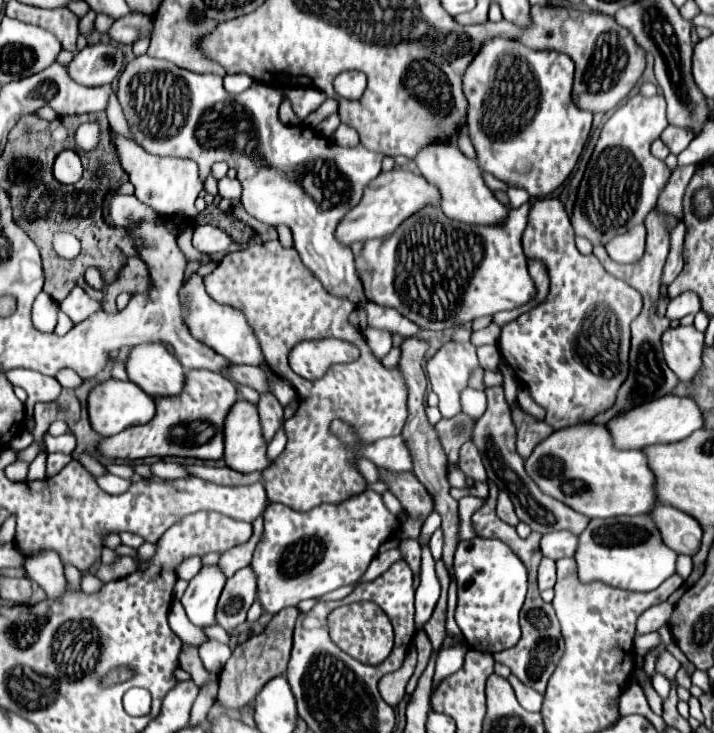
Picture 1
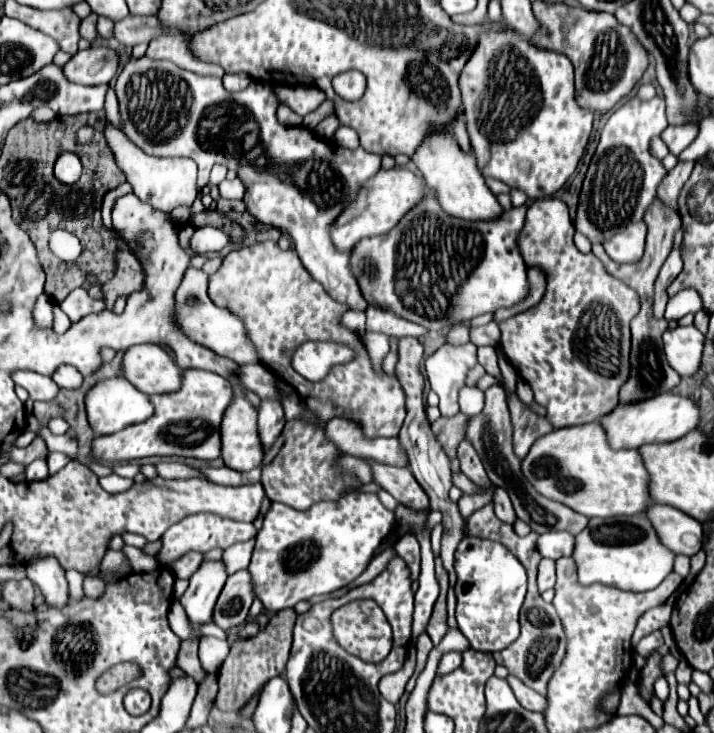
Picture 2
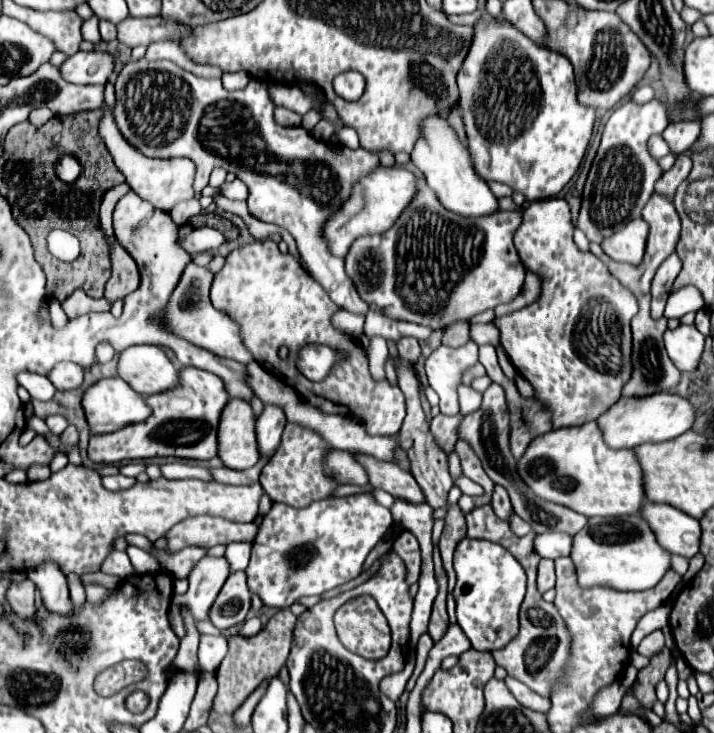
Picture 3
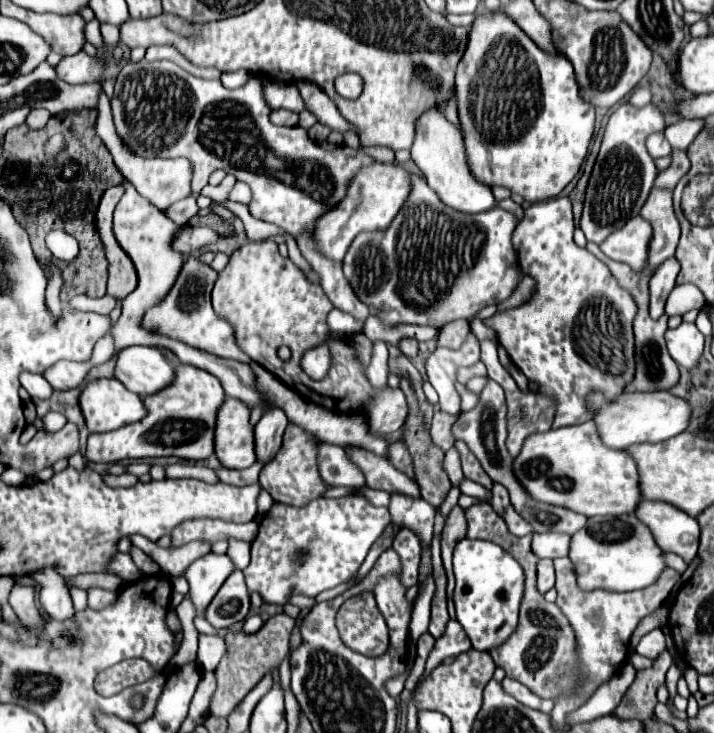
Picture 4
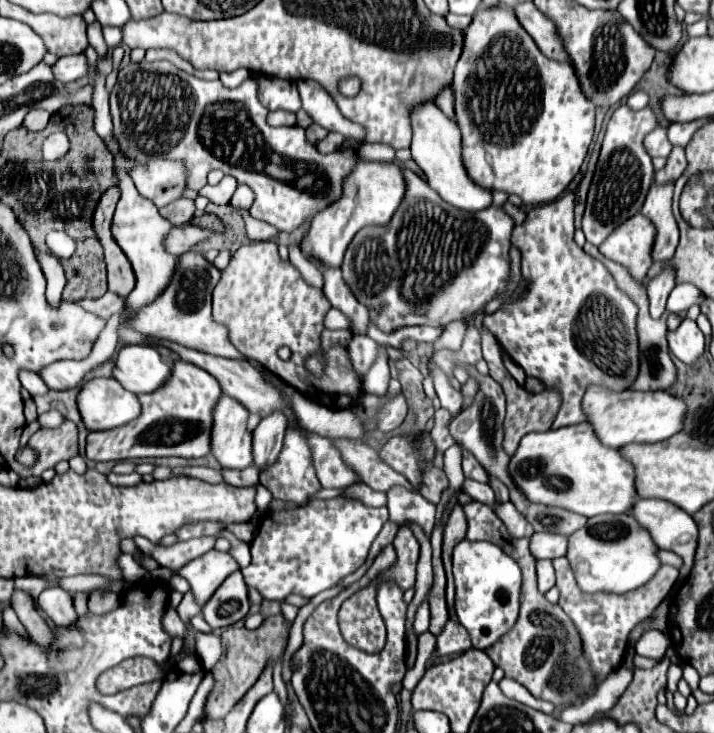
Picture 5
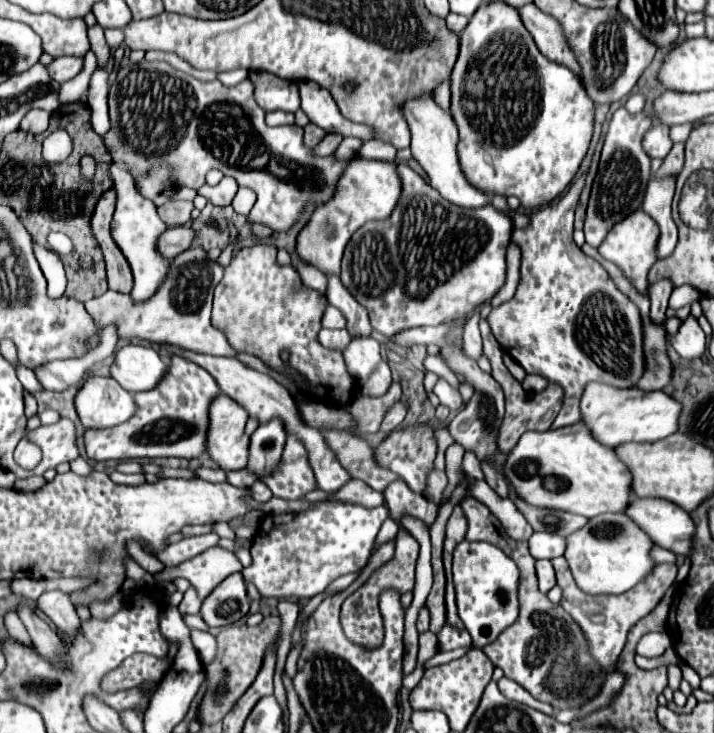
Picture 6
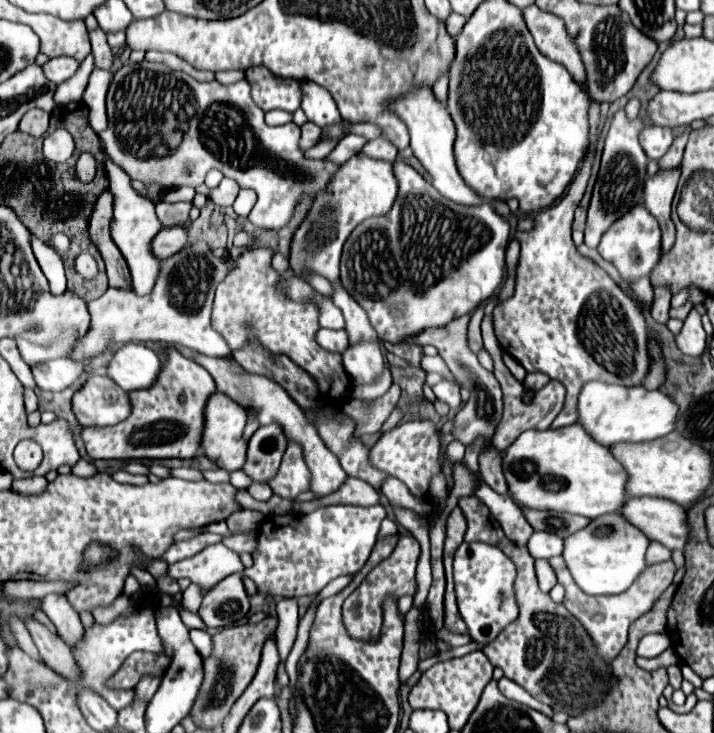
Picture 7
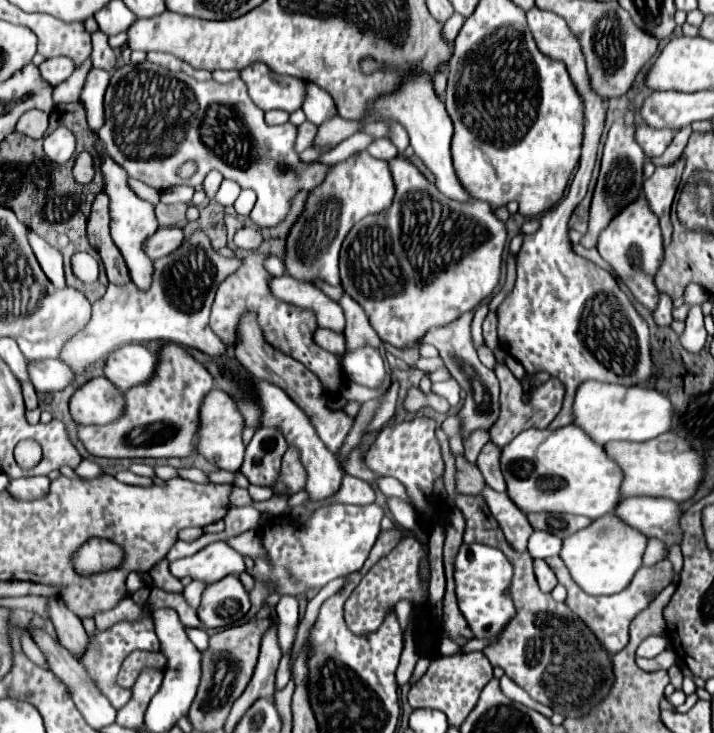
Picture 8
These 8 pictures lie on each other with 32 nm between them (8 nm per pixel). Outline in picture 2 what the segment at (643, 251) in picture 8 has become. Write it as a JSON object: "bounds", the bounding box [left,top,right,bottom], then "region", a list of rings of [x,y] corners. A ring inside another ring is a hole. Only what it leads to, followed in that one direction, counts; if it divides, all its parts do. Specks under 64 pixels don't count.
{"bounds":[604,220,646,264],"region":[[[640,220],[638,224],[630,224],[630,228],[606,240],[604,250],[614,262],[634,264],[644,254],[644,242],[646,242],[646,224]]]}

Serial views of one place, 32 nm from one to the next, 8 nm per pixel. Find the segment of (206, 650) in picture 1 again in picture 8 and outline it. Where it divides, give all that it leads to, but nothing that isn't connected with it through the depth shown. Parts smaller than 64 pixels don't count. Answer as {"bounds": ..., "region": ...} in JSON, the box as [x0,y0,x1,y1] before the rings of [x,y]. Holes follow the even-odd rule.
{"bounds":[186,628,208,652],"region":[[[186,628],[186,634],[188,634],[190,642],[192,642],[200,652],[206,650],[206,646],[208,646],[208,634],[206,634],[204,628]]]}

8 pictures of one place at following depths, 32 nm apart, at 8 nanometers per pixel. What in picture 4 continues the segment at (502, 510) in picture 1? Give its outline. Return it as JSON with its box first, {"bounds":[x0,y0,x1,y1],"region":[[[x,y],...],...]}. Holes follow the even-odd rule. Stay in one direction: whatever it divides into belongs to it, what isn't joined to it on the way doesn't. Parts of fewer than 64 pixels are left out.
{"bounds":[492,484,510,514],"region":[[[492,484],[492,508],[494,508],[498,514],[502,514],[502,510],[504,510],[508,504],[510,504],[510,500],[508,500],[506,488],[504,488],[502,484]]]}

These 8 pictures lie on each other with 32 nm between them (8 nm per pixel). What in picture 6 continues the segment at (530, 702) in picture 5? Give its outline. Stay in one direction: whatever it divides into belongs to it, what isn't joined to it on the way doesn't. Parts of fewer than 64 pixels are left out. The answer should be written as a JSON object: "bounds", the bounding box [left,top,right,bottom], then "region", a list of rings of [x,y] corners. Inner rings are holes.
{"bounds":[498,678,554,714],"region":[[[502,678],[500,682],[498,682],[498,688],[510,698],[510,700],[516,700],[516,702],[520,702],[520,704],[526,704],[526,706],[530,706],[530,708],[534,708],[534,710],[540,710],[540,712],[544,712],[544,714],[554,714],[554,708],[550,706],[550,704],[546,704],[546,702],[540,702],[540,700],[536,700],[530,692],[526,692],[520,684],[516,684],[516,682],[512,682],[512,680],[508,680],[508,678]]]}

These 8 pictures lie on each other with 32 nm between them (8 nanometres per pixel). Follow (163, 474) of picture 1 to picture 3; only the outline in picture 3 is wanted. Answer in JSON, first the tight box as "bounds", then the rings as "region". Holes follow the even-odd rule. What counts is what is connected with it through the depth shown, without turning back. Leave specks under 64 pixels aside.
{"bounds":[162,462,214,482],"region":[[[182,462],[164,464],[162,466],[162,474],[164,474],[164,478],[200,478],[200,480],[206,480],[206,482],[214,480],[208,468],[188,466],[188,464],[182,464]]]}

